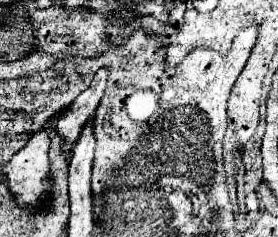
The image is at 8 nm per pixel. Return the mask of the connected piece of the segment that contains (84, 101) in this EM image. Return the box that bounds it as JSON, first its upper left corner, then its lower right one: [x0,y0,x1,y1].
[55,70,107,152]

